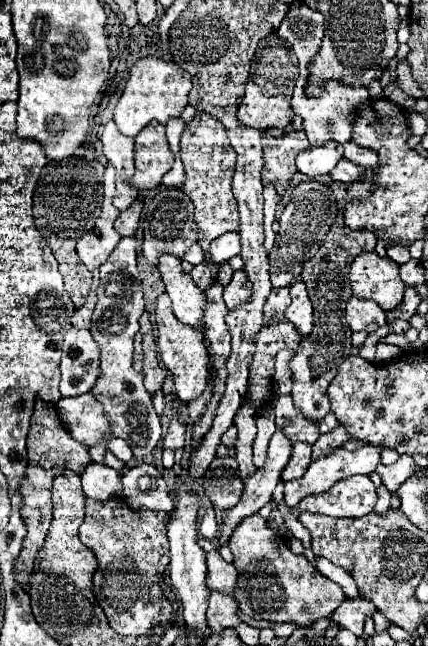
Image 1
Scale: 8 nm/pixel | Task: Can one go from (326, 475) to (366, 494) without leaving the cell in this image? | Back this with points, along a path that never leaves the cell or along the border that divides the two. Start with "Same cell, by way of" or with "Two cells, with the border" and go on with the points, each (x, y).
Two cells, with the border (291, 507), (296, 506), (308, 495), (329, 491), (340, 479), (357, 474), (370, 476)

